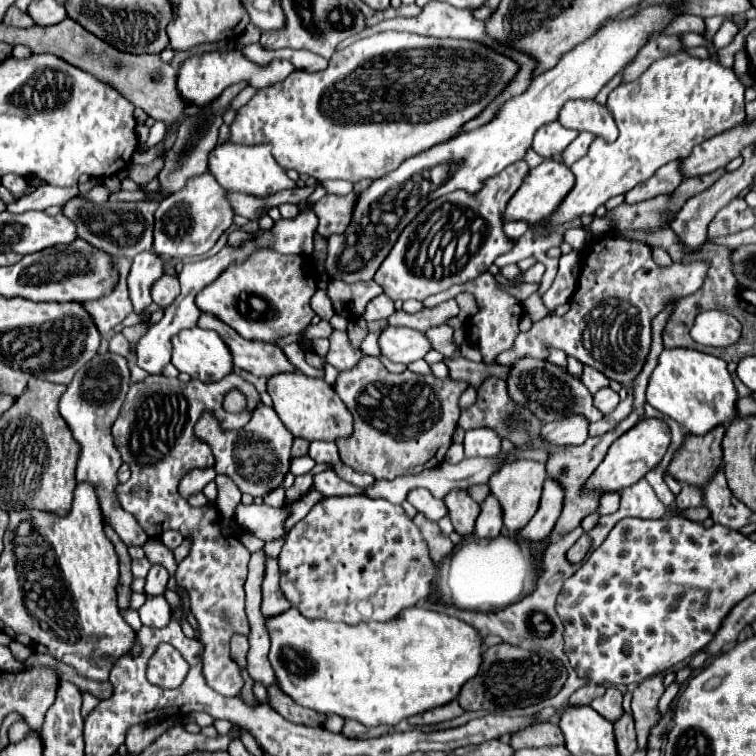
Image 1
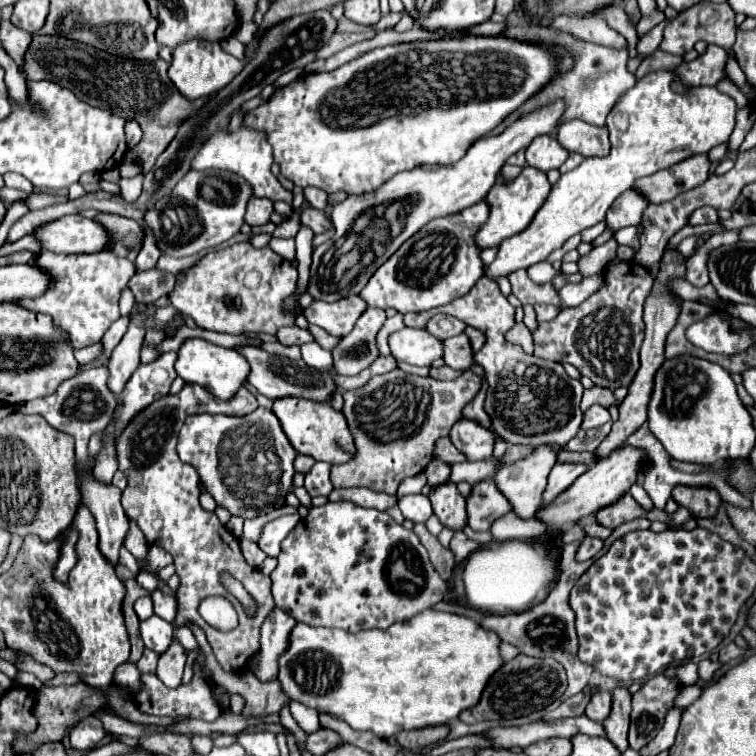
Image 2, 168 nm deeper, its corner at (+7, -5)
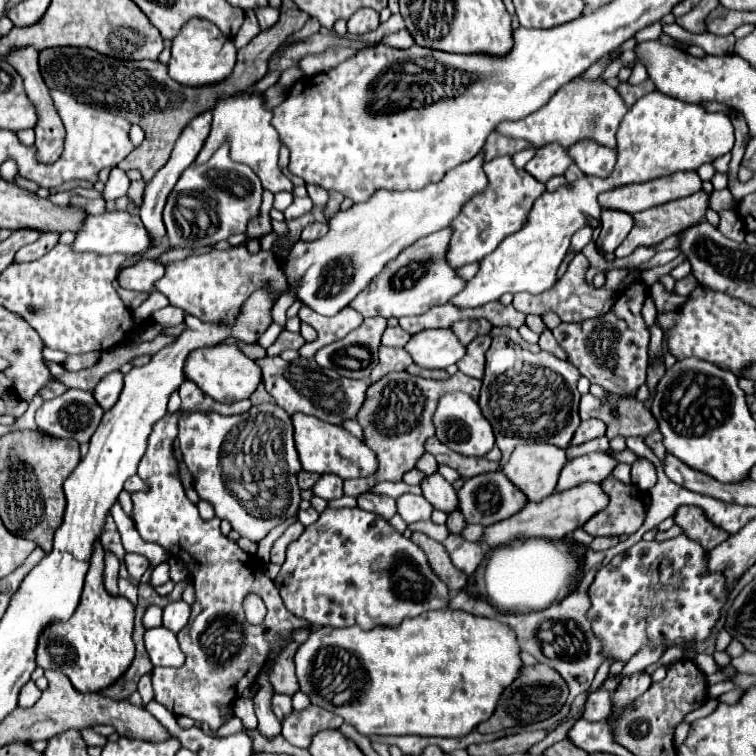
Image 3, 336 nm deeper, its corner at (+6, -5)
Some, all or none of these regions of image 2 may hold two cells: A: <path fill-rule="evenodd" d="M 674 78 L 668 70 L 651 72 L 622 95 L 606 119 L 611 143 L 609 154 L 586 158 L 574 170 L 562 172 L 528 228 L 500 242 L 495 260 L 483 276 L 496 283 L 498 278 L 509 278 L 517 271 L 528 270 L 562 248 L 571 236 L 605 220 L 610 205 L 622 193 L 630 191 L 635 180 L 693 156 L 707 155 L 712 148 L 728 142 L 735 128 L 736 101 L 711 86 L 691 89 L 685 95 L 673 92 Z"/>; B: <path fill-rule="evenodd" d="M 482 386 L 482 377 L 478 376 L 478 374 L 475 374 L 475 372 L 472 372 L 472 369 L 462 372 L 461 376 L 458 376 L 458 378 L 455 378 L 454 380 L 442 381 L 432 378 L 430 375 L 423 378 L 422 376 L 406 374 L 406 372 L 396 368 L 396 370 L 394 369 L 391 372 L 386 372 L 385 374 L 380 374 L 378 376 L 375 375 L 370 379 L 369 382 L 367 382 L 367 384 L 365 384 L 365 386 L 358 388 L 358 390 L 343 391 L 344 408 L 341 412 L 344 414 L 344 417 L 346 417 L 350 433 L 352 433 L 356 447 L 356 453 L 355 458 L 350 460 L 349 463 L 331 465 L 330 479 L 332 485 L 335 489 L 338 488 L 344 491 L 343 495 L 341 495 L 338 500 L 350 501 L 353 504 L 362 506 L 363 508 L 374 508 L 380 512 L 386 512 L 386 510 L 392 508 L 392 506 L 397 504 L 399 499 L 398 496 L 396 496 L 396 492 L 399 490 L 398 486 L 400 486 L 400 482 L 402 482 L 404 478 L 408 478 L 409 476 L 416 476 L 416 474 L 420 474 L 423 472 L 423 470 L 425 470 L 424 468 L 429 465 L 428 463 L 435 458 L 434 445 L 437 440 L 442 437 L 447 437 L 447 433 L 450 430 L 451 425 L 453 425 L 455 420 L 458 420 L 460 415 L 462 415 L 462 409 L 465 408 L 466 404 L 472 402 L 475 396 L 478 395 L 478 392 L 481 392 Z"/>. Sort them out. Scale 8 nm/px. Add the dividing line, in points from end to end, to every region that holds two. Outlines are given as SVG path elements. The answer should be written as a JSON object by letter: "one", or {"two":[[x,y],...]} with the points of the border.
{"A":"one","B":{"two":[[343,490],[348,487],[362,486],[395,493]]}}

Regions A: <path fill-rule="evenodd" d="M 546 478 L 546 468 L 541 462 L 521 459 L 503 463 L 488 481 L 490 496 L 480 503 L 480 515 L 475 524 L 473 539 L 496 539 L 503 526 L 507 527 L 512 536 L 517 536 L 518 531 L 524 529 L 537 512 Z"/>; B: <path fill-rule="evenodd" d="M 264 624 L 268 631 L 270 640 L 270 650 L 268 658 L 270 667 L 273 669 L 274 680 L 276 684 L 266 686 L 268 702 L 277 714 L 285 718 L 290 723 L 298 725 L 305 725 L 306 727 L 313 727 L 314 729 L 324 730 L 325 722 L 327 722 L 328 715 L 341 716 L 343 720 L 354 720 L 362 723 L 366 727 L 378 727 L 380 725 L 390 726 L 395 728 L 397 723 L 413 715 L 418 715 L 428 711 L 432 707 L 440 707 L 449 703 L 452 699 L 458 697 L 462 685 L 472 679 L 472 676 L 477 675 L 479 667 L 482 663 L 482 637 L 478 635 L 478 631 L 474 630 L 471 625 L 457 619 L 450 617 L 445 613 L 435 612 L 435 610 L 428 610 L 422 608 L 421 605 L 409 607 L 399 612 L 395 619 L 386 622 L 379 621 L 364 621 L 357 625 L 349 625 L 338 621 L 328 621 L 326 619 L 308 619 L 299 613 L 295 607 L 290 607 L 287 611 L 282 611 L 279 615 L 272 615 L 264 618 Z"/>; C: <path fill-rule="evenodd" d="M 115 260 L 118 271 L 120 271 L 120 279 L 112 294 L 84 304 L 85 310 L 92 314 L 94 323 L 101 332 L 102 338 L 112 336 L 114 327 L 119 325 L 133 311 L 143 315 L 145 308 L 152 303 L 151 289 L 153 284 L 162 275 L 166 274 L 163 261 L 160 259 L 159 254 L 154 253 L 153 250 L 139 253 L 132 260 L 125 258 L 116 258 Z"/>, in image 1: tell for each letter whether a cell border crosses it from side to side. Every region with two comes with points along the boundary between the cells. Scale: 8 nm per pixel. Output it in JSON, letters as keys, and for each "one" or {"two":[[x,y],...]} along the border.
{"A":{"two":[[490,496],[497,501],[503,525]]},"B":{"two":[[277,683],[298,704],[322,712],[327,716]]},"C":{"two":[[132,260],[125,276],[125,285],[129,301],[134,310]]}}

